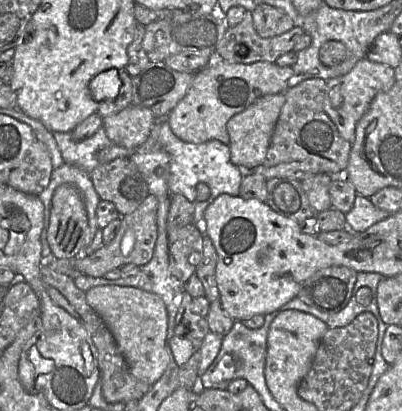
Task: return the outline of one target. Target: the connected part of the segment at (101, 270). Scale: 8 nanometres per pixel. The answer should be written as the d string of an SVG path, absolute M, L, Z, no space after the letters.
M149 194L135 211L121 217L120 228L110 243L89 255L80 255L68 260L74 260L73 267L81 274L95 278L103 277L112 269L121 268L129 263L144 266L153 257L158 236L157 207L157 198L153 194Z

